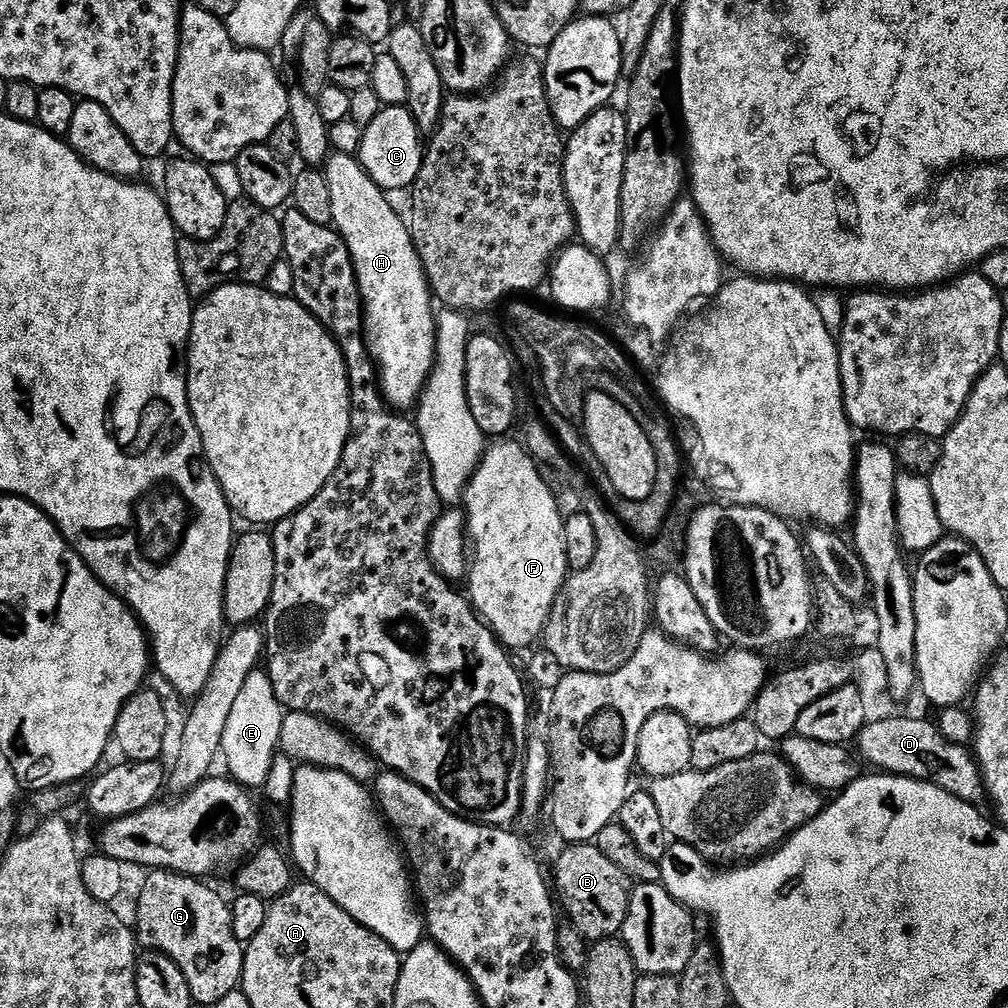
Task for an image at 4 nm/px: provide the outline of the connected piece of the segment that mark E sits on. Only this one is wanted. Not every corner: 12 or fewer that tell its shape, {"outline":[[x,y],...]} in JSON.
{"outline":[[267,671],[235,699],[220,748],[227,775],[263,789],[286,709]]}

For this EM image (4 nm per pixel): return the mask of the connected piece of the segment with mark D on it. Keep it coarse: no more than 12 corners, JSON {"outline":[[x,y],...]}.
{"outline":[[932,720],[865,723],[859,759],[969,802],[982,777]]}

